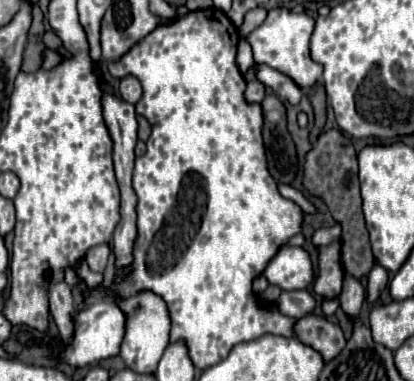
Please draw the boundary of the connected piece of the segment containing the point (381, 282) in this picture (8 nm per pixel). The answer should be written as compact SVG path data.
M374 260L374 266L372 266L370 274L368 274L368 284L366 284L368 300L370 300L370 302L374 302L374 300L380 296L380 292L388 286L388 280L390 280L388 270Z

